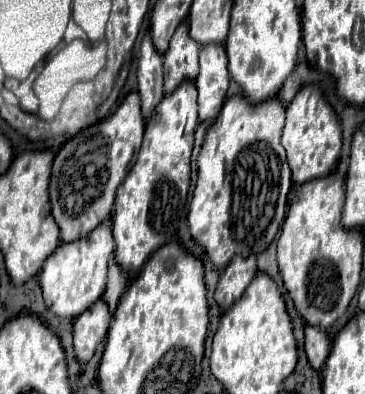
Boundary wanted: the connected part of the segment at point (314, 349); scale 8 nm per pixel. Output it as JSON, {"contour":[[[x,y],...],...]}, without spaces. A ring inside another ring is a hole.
{"contour":[[[306,325],[304,329],[304,337],[306,337],[306,355],[308,355],[308,361],[314,369],[320,369],[324,365],[324,359],[328,357],[328,351],[330,351],[330,341],[326,337],[324,331],[312,327],[312,325]]]}

